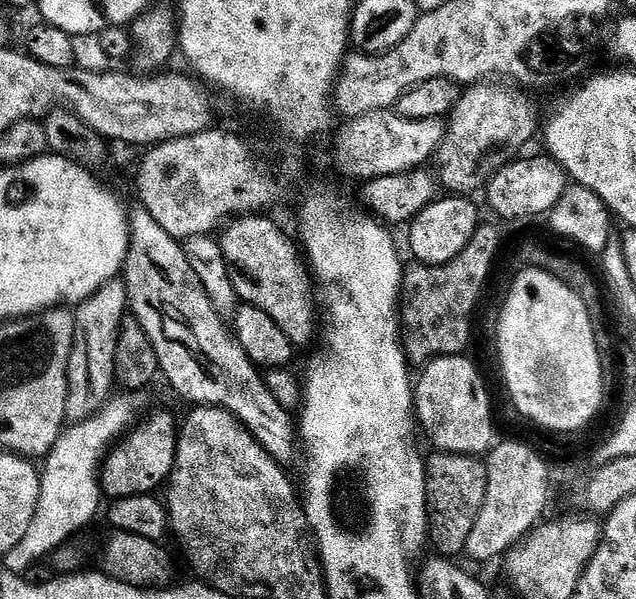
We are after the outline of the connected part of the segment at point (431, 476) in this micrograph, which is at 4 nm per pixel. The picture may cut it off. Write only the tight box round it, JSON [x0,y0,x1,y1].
[425,450,487,554]

